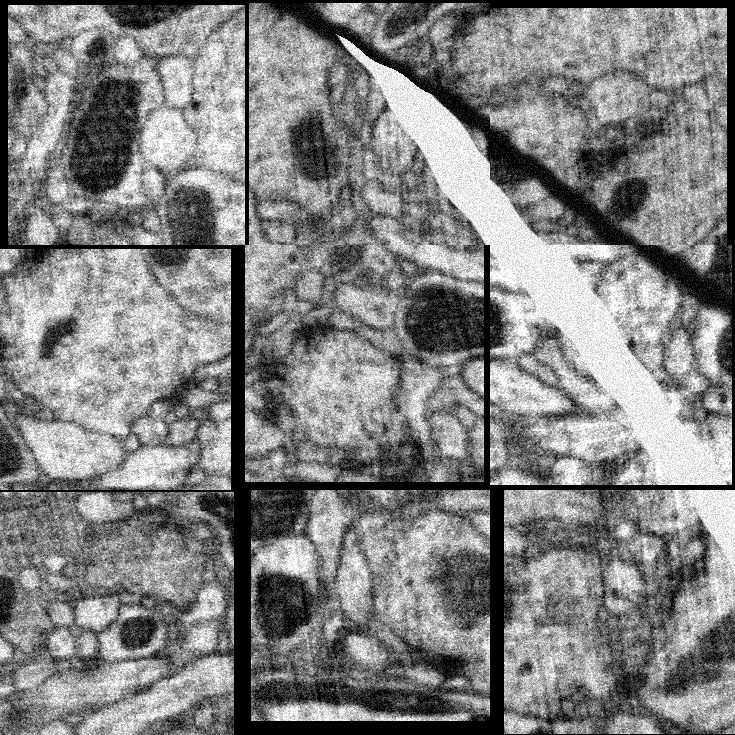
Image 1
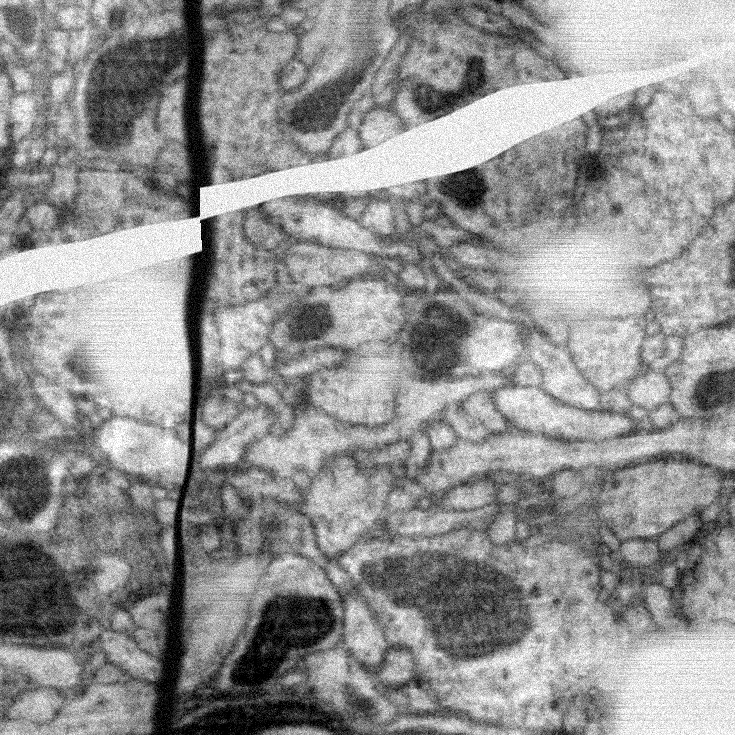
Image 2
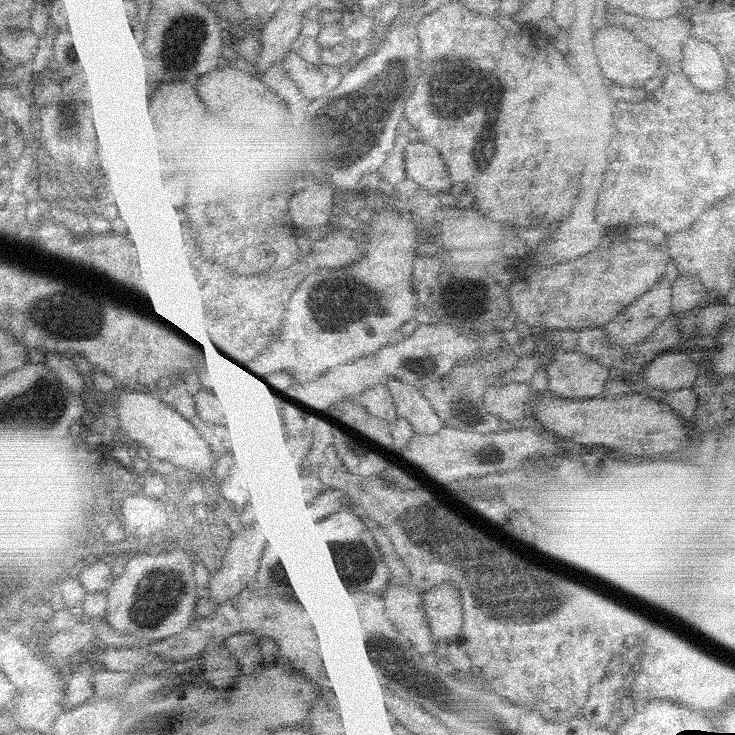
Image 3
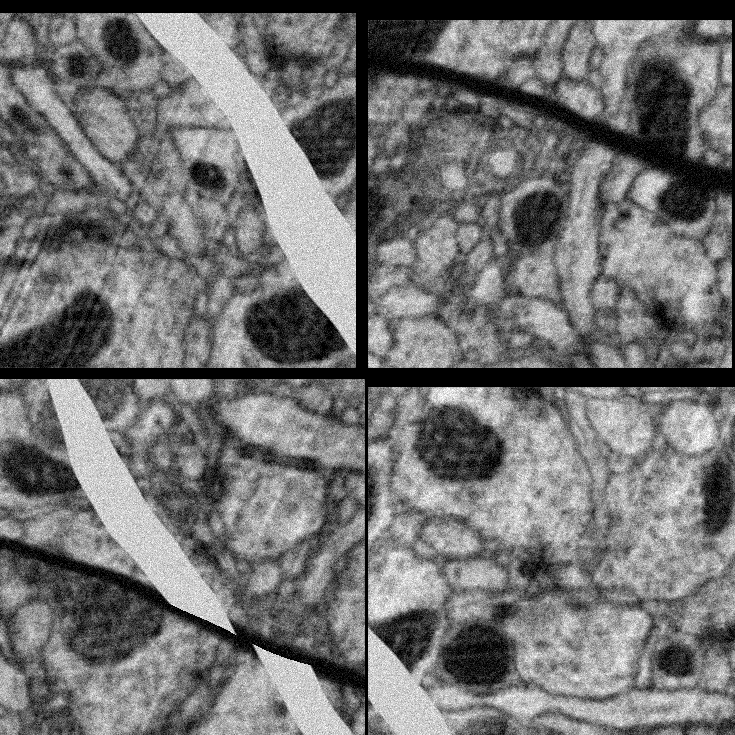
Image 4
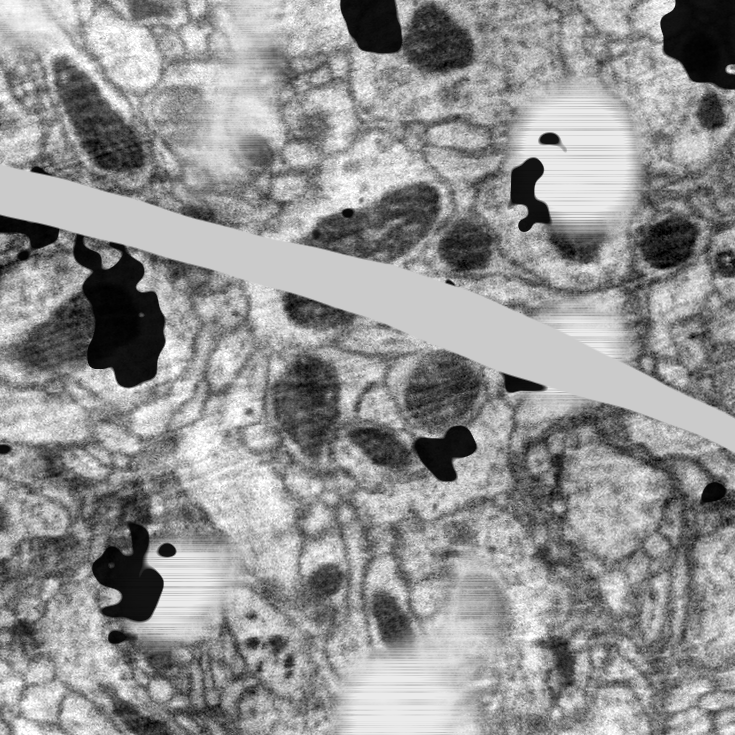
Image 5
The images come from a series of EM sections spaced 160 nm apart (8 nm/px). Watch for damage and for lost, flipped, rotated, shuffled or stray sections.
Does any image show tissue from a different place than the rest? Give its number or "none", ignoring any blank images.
none

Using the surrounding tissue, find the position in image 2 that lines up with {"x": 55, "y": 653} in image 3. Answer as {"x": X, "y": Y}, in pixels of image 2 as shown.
{"x": 119, "y": 672}

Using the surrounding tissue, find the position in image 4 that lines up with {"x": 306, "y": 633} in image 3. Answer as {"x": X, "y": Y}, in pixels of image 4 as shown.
{"x": 672, "y": 278}

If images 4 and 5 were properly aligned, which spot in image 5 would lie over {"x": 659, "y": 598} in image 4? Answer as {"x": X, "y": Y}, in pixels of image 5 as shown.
{"x": 651, "y": 189}

